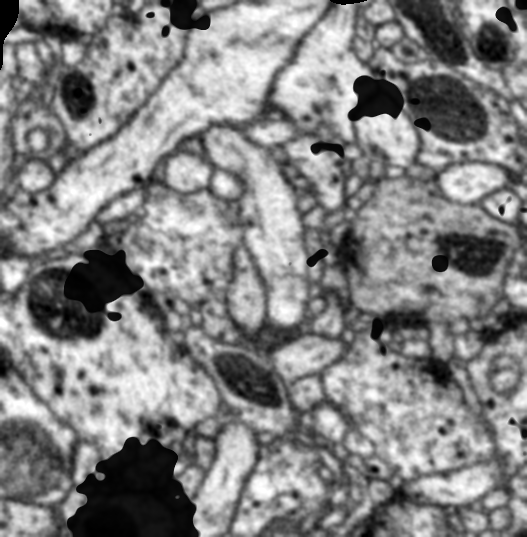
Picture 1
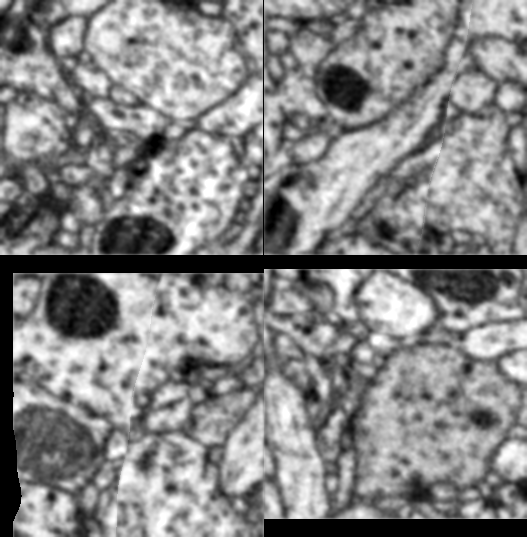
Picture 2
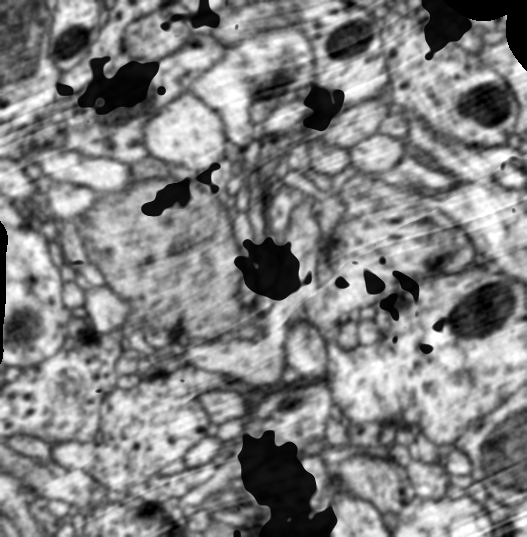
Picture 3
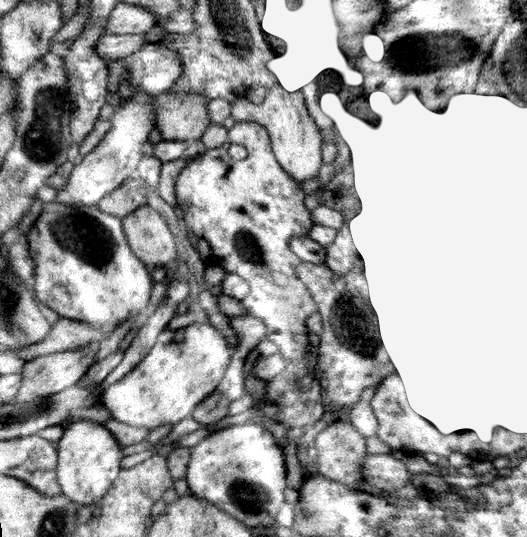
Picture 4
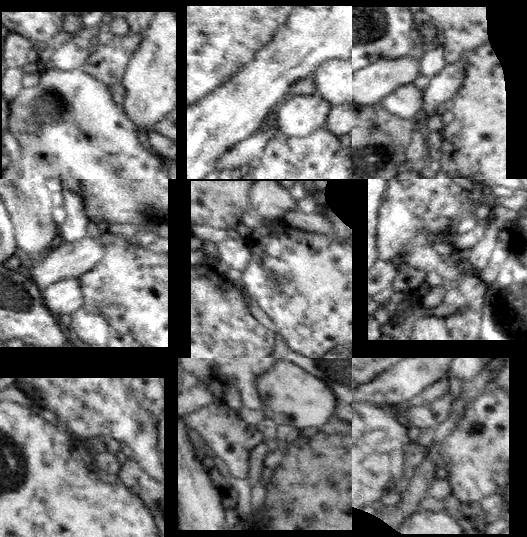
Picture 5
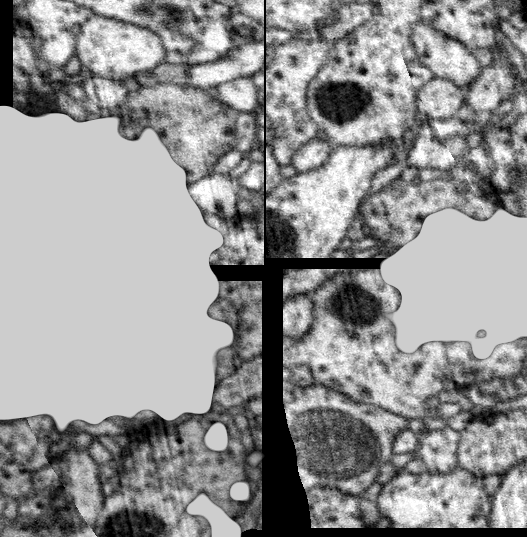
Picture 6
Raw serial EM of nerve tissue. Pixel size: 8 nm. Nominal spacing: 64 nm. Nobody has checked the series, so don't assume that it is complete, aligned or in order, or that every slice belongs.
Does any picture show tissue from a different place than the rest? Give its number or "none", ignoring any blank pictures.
4

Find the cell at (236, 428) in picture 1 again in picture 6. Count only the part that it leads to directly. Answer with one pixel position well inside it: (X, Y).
(526, 491)

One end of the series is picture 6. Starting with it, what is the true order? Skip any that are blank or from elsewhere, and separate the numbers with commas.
6, 3, 2, 5, 1

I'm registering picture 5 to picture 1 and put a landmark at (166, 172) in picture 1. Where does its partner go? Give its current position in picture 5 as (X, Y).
(281, 120)

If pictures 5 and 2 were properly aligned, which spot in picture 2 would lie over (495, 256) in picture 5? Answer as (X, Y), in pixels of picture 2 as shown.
(111, 194)

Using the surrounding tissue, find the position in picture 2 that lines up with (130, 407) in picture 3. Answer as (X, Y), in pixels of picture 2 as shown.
(210, 39)

